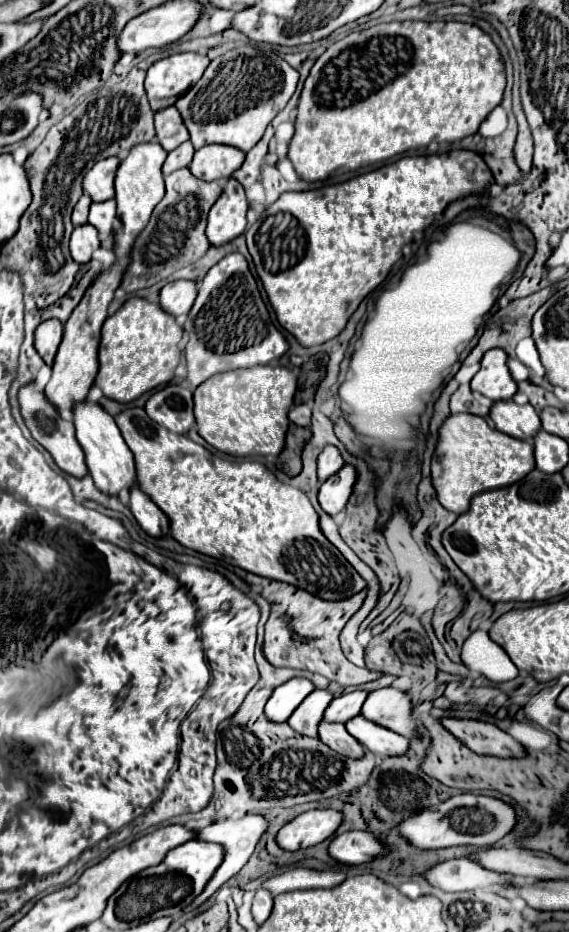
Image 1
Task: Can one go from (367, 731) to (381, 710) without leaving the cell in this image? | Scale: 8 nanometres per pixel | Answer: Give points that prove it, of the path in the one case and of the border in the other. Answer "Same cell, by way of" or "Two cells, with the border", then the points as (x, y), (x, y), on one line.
Two cells, with the border (361, 714), (366, 720), (375, 722), (380, 726), (385, 726), (388, 730), (393, 730), (396, 734), (401, 734), (409, 739)

